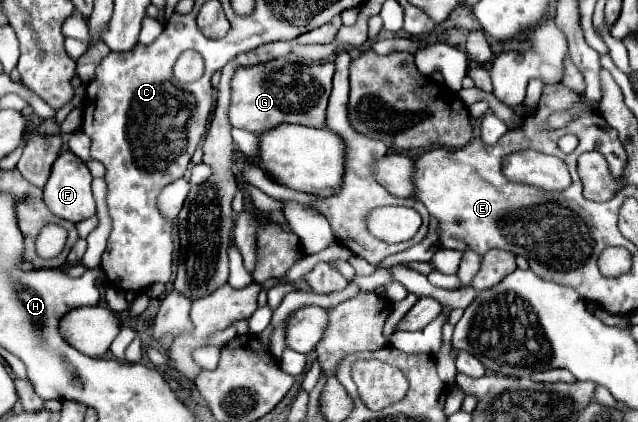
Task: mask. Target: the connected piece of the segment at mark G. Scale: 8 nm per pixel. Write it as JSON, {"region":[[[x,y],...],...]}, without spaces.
{"region":[[[275,59],[265,65],[237,69],[231,81],[233,89],[229,109],[231,125],[247,129],[255,135],[281,123],[325,127],[325,109],[331,93],[333,73],[335,67],[331,61],[317,65],[303,65],[303,63],[289,63],[285,59]]]}

